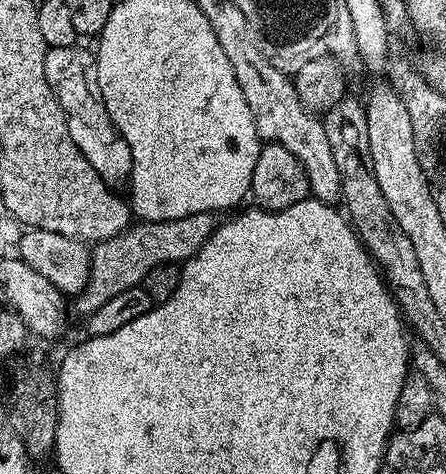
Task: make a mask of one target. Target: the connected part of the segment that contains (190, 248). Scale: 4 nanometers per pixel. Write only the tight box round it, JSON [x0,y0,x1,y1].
[74,213,217,316]

